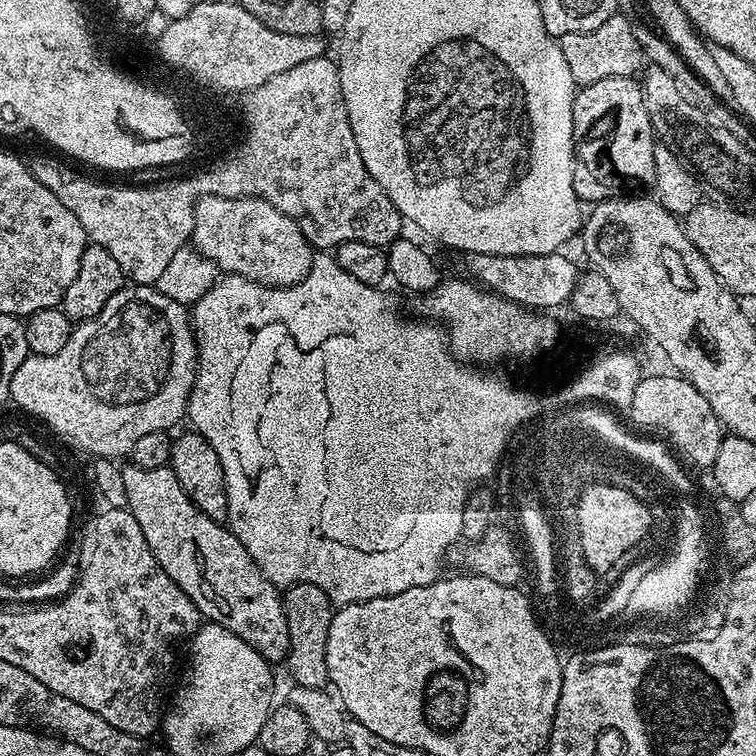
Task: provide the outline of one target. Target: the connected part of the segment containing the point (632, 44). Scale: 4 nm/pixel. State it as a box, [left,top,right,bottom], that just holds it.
[559,14,644,85]

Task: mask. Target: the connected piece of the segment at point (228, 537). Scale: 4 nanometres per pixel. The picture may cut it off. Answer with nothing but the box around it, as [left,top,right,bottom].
[121,463,290,666]

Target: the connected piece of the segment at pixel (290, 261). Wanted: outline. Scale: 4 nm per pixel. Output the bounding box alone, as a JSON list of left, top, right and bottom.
[191,196,314,288]

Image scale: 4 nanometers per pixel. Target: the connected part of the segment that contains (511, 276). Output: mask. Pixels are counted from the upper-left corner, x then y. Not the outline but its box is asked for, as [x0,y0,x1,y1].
[463,251,578,310]

